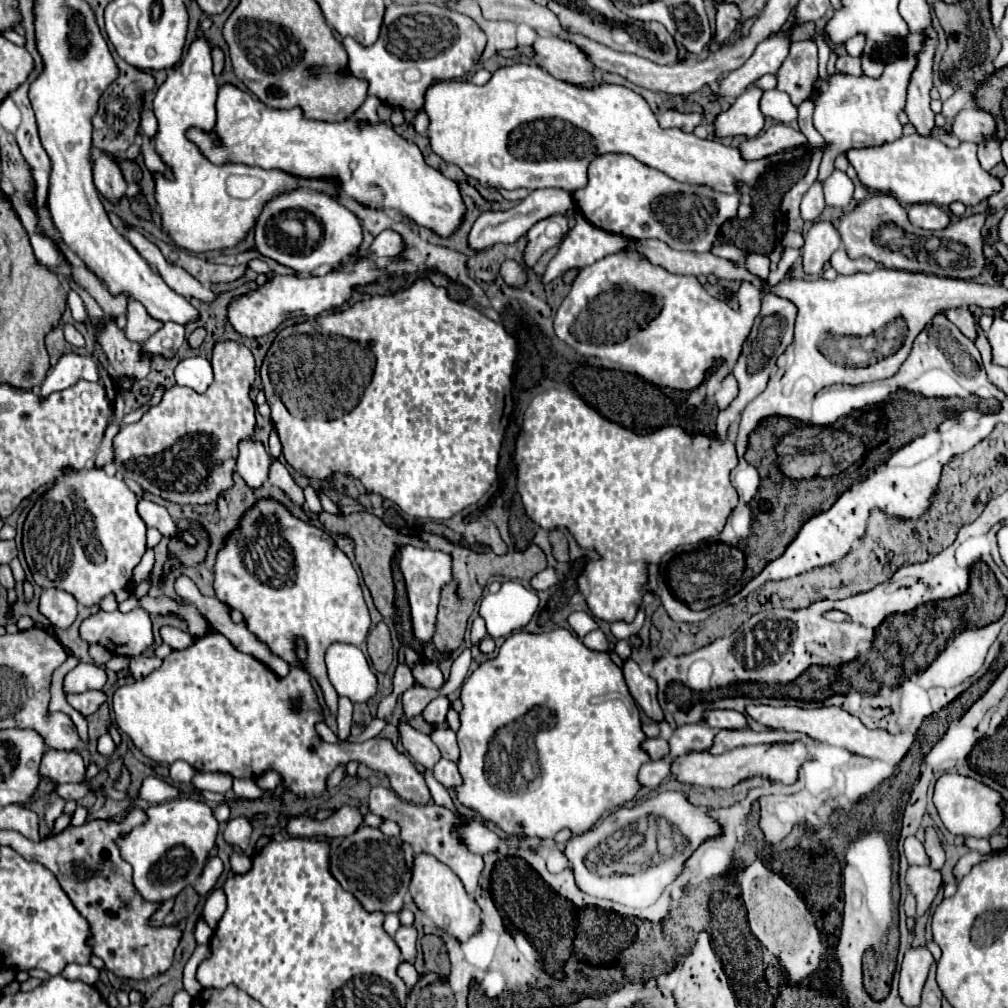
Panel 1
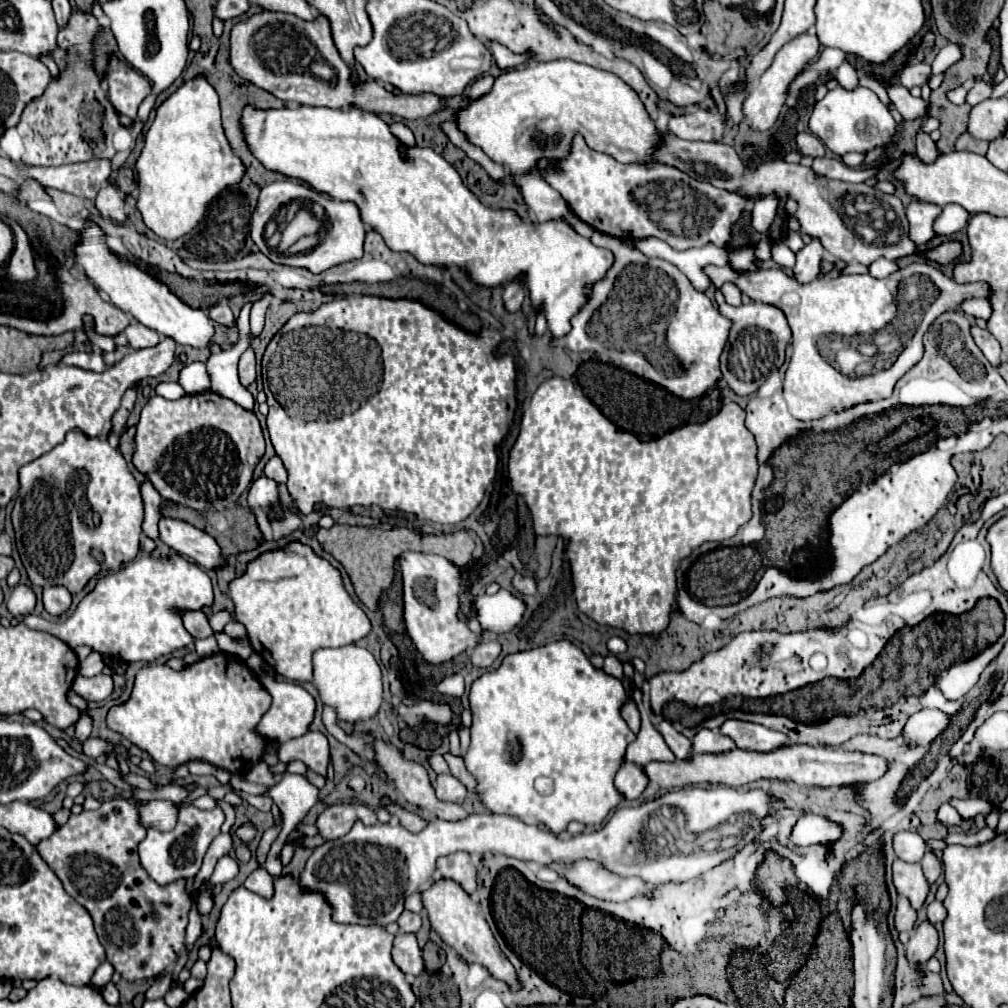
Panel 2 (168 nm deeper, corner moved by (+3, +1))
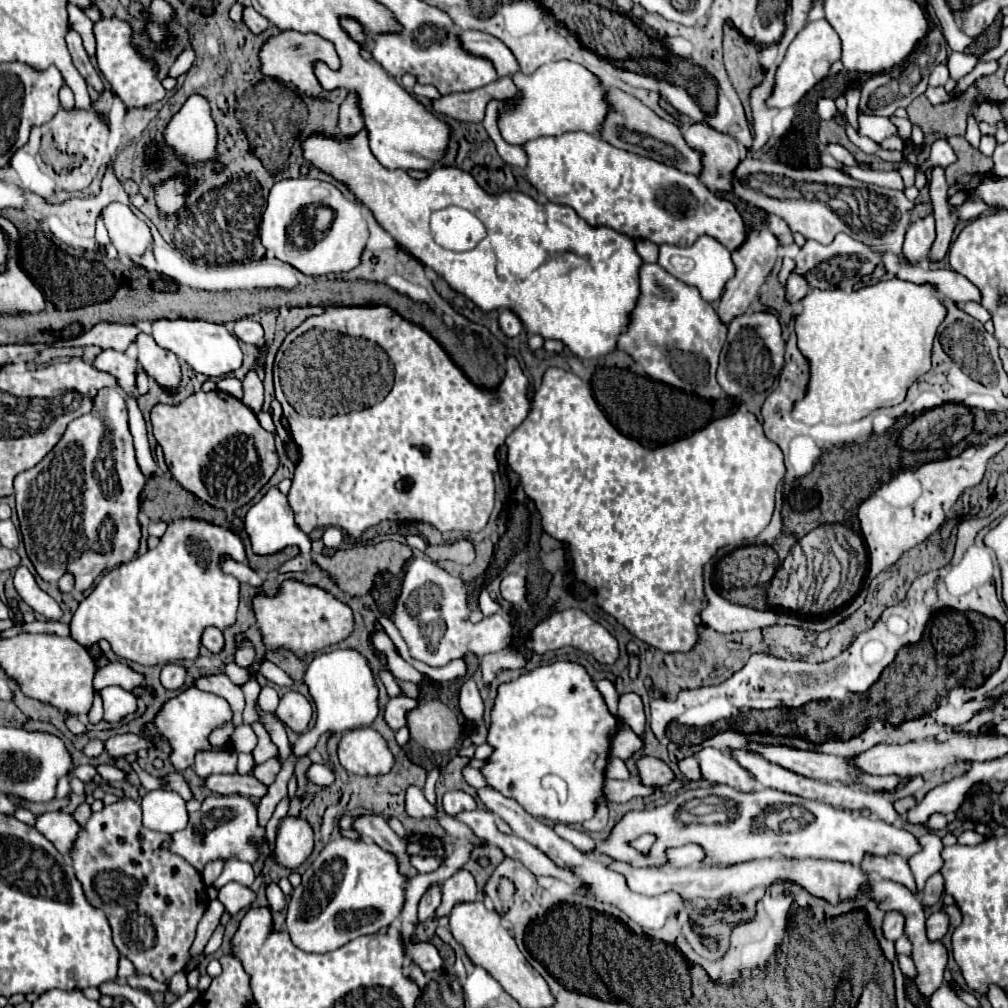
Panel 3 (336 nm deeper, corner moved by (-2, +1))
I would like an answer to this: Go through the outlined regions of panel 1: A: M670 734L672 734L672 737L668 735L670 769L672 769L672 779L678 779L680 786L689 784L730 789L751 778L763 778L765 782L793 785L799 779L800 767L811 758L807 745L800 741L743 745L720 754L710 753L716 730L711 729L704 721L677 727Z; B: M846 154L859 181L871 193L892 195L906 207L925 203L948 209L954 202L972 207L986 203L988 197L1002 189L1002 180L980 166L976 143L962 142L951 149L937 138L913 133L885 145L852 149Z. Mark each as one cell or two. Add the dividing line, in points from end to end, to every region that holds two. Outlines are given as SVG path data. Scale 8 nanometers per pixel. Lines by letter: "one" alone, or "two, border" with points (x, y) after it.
A: two, border (708, 750), (687, 752), (670, 760)
B: one

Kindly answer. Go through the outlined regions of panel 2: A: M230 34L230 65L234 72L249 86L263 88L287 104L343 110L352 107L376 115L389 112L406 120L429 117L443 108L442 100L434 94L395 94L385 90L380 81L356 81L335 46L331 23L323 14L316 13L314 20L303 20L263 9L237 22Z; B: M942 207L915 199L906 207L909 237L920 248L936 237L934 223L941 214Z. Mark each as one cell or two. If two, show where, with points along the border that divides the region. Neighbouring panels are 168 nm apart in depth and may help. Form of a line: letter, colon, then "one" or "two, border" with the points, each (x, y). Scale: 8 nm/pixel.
A: one
B: one

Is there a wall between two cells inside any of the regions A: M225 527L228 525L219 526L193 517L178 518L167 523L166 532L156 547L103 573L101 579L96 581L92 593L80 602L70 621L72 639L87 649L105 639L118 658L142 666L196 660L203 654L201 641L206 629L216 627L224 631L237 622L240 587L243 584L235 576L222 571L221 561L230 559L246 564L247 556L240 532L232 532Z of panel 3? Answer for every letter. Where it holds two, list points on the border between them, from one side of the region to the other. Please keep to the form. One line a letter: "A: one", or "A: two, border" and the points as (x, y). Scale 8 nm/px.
A: one

